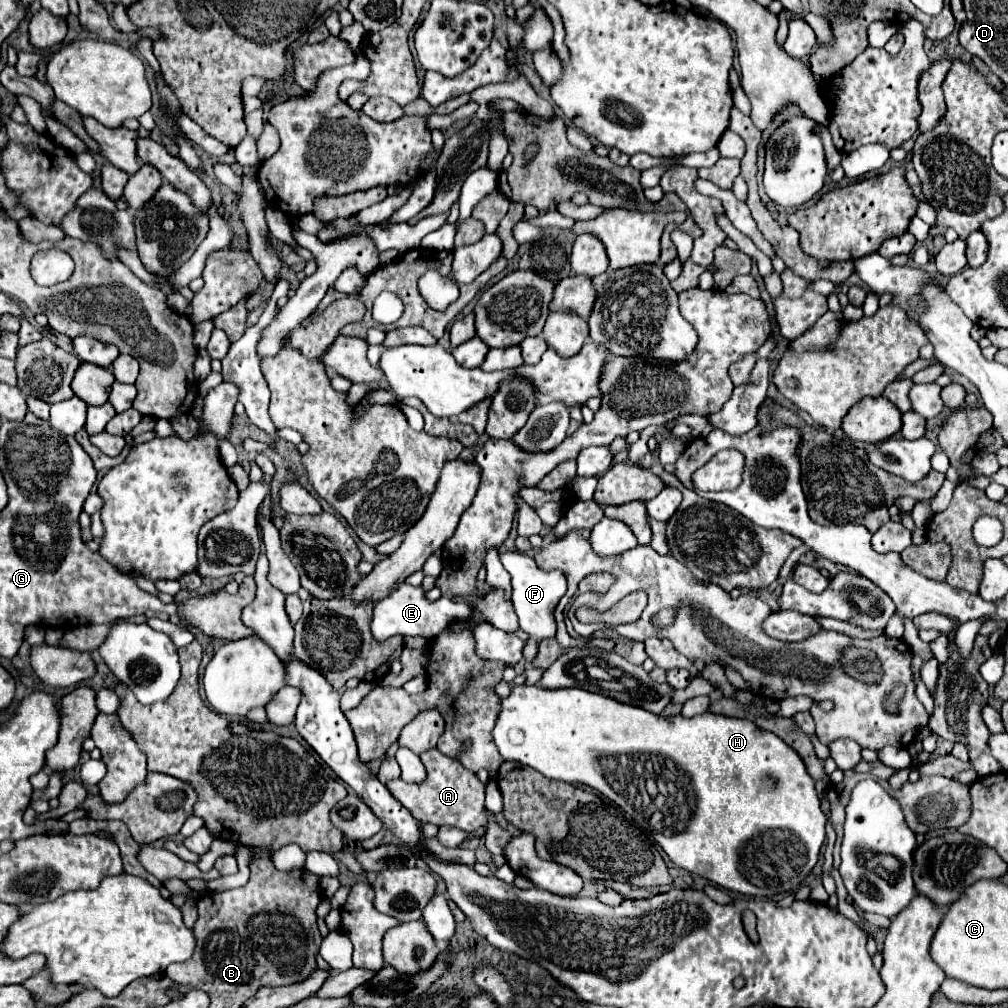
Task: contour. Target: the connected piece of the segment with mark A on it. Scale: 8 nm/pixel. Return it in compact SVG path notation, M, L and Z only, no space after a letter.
M437 747L423 751L419 757L427 769L427 779L421 783L405 783L403 779L387 781L387 789L391 791L391 795L421 823L433 823L437 827L449 825L465 831L485 829L485 785L477 779L477 775L465 769L457 759L443 755Z

